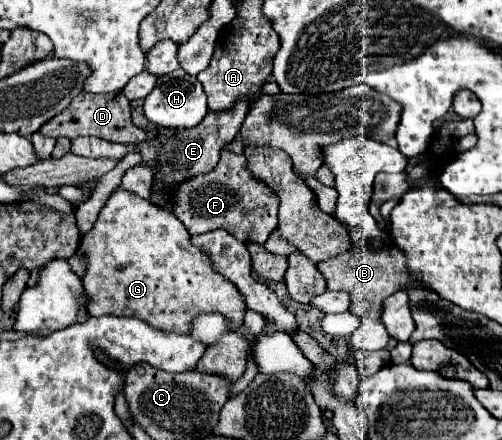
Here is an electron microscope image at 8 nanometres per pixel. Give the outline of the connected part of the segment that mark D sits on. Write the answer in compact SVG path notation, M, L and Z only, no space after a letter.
M115 91L115 95L87 95L87 93L79 93L71 105L61 111L59 115L55 115L51 121L47 121L39 133L47 135L47 137L67 137L67 139L75 139L75 137L99 137L105 141L113 141L113 143L143 143L149 139L157 137L157 131L143 131L139 127L133 125L131 121L131 107L129 107L129 99L121 93Z

